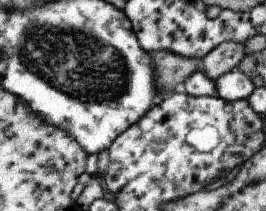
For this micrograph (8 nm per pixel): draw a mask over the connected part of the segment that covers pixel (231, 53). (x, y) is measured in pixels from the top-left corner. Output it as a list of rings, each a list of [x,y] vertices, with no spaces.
[[[232,40],[221,43],[202,58],[203,72],[215,82],[221,75],[236,68],[245,55],[244,44]]]

